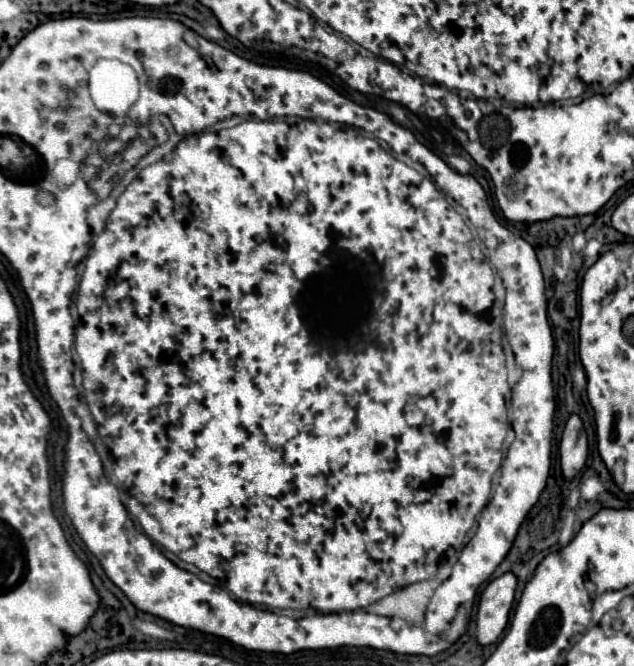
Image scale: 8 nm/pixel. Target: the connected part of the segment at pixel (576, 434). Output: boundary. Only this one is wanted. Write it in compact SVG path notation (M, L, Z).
M572 414L566 422L560 440L560 464L566 480L570 480L580 472L580 468L586 462L586 456L588 456L588 442L582 420L578 418L578 414Z

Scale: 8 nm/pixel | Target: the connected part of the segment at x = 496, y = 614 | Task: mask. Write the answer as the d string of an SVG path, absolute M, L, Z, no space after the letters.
M512 572L502 574L484 588L476 616L476 638L480 646L496 642L498 636L504 632L514 602L514 592L516 576Z

